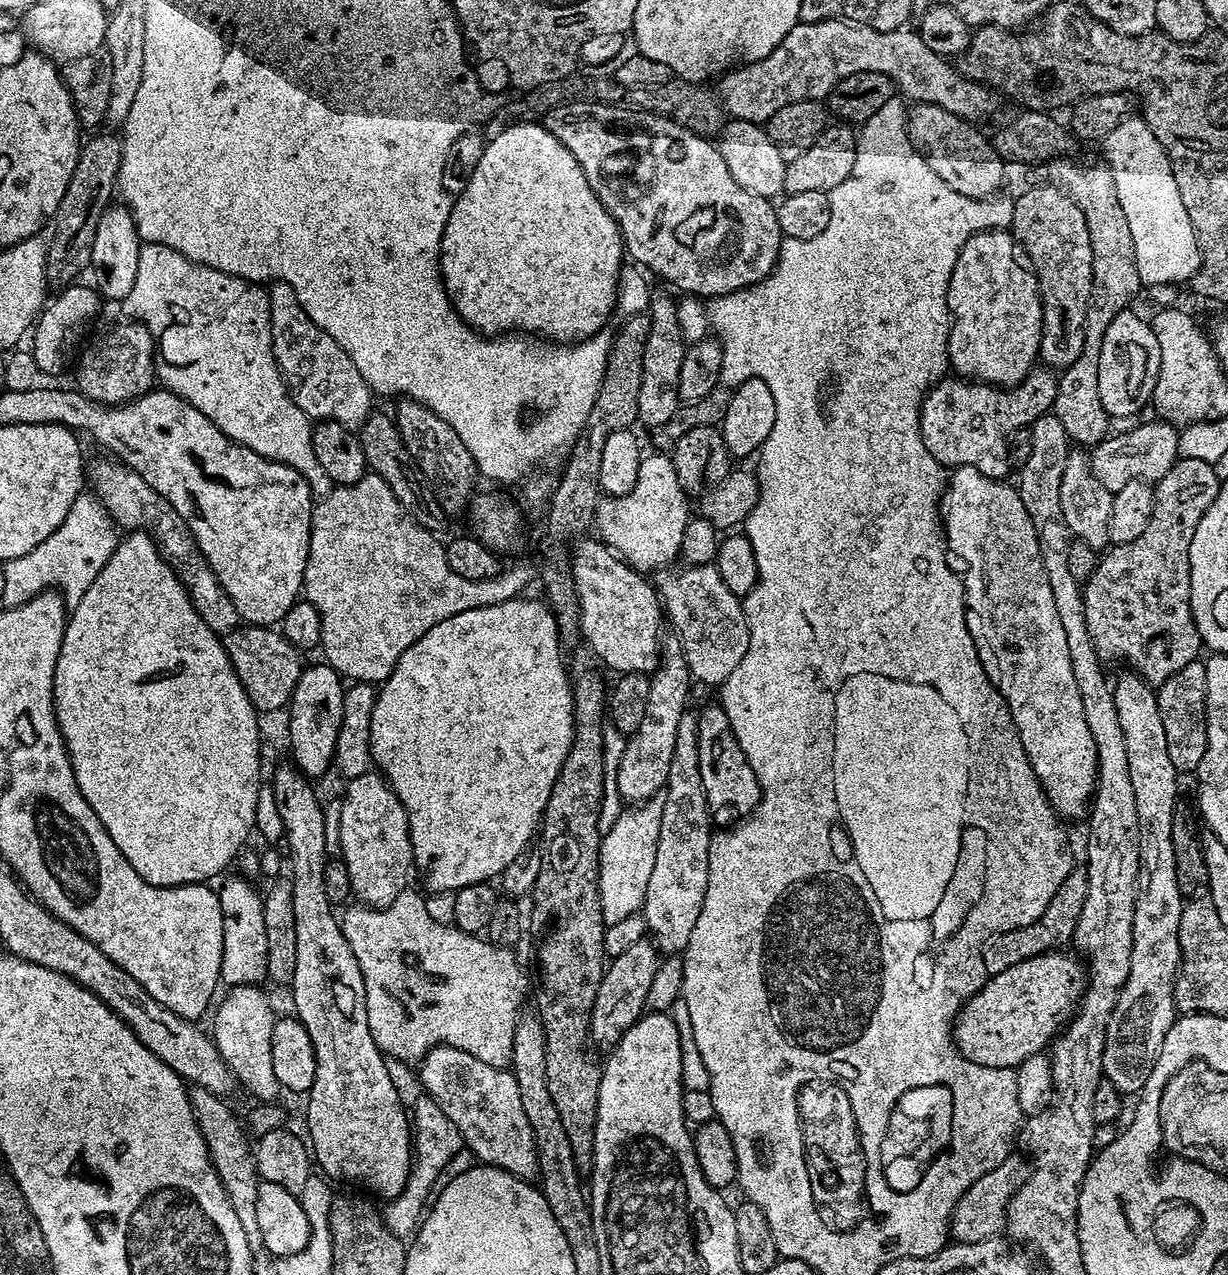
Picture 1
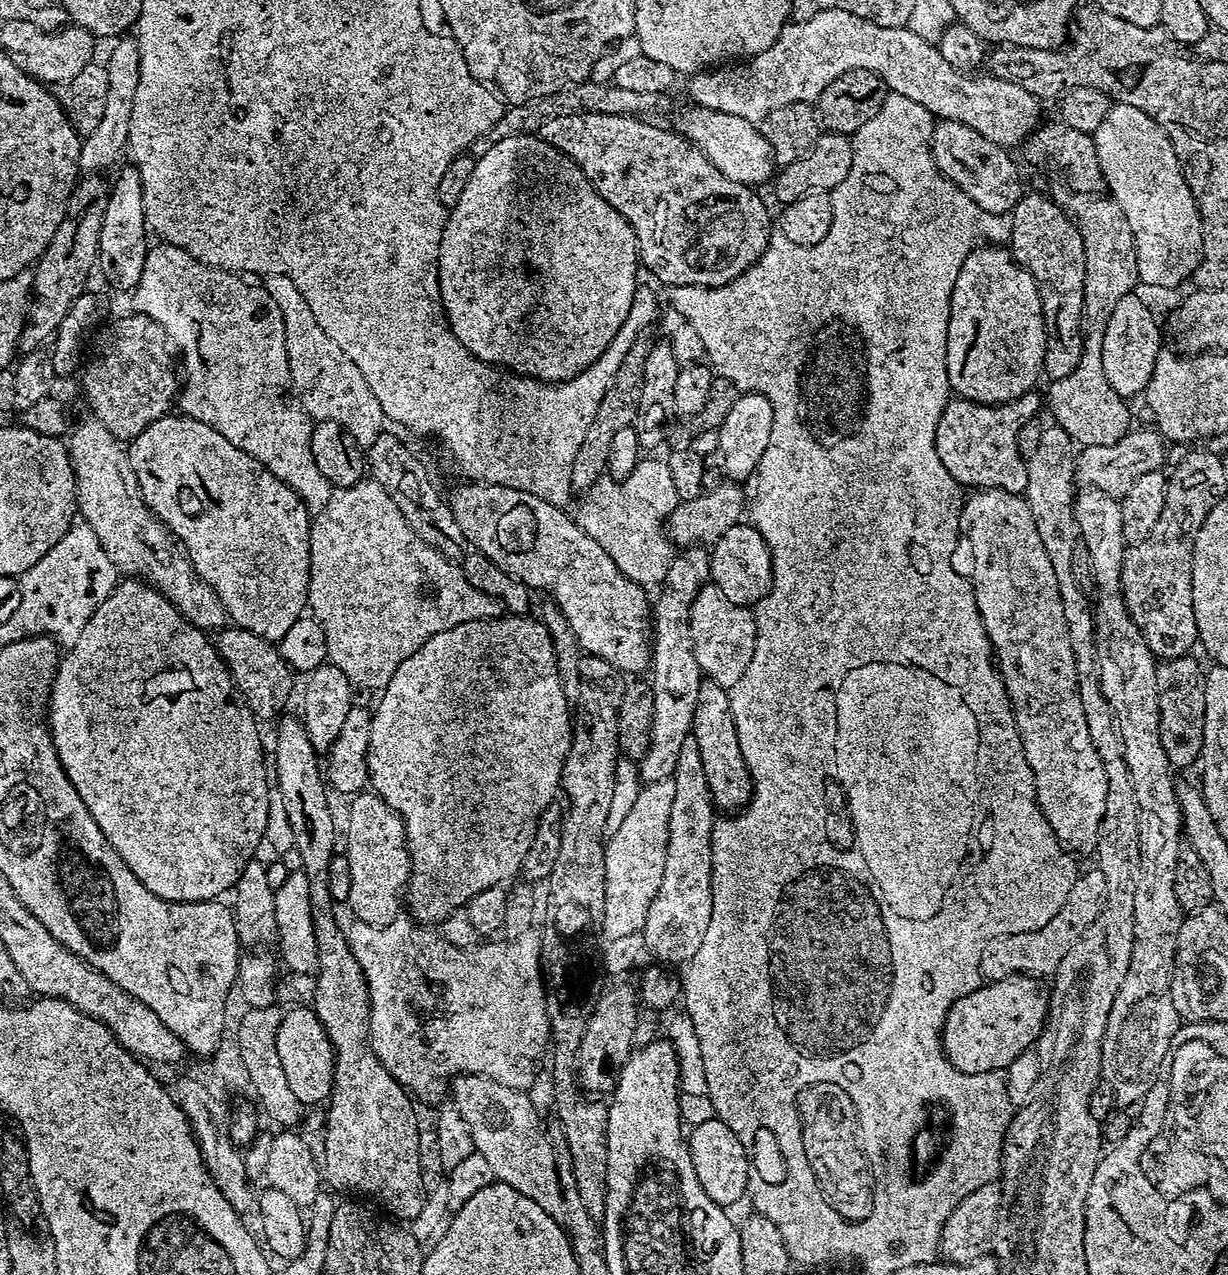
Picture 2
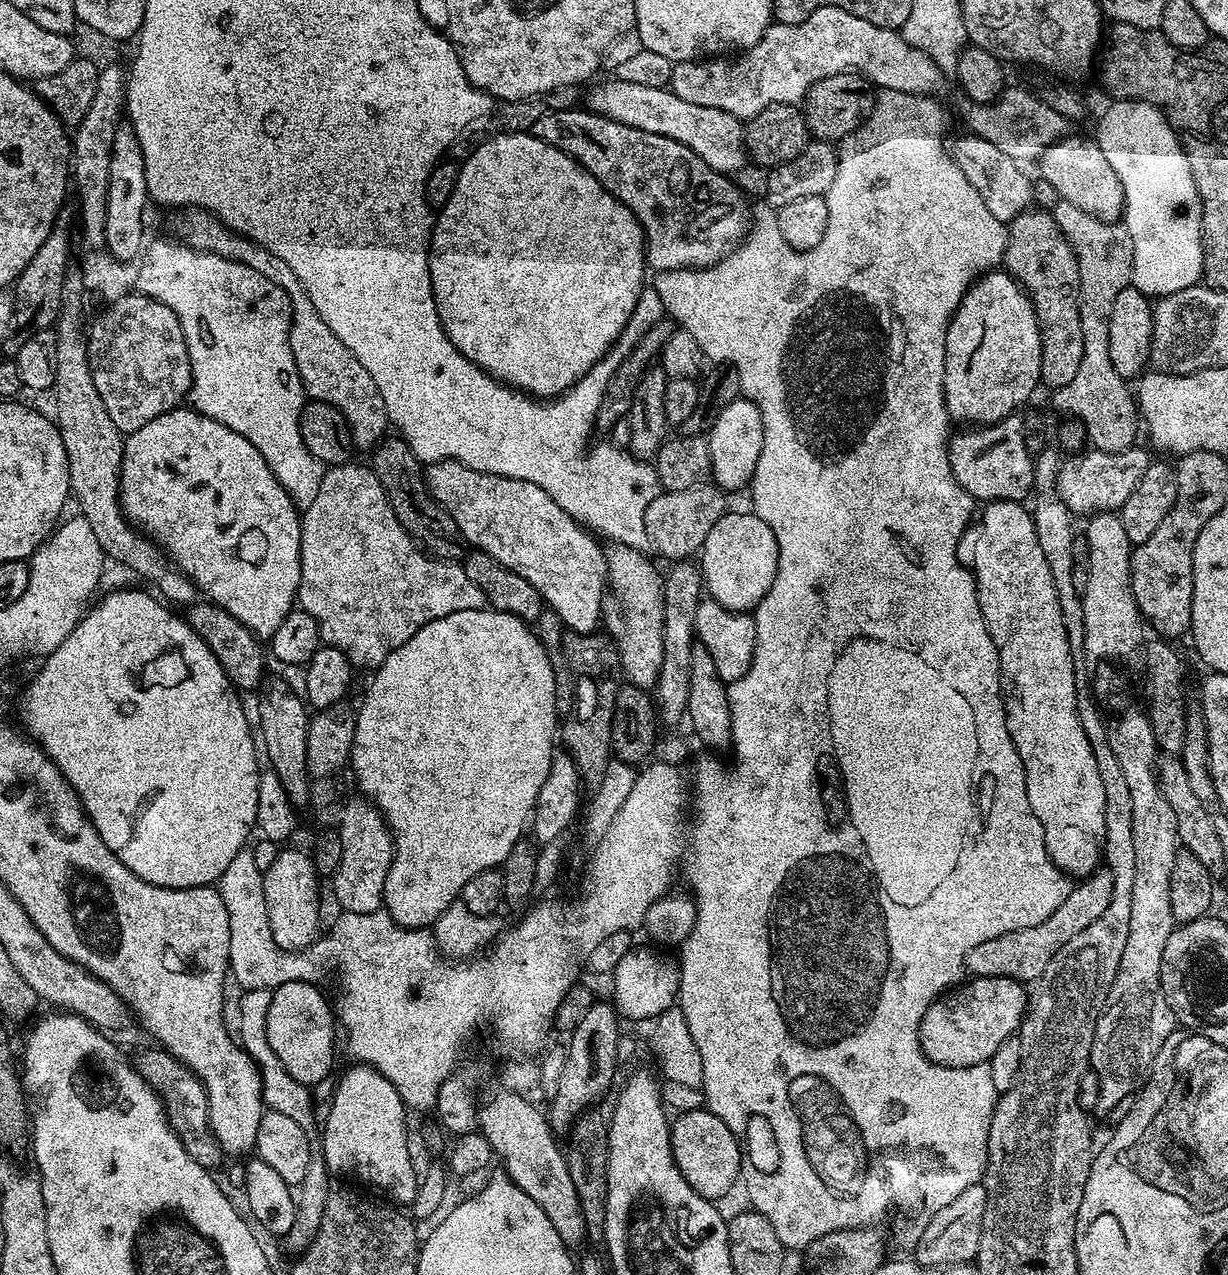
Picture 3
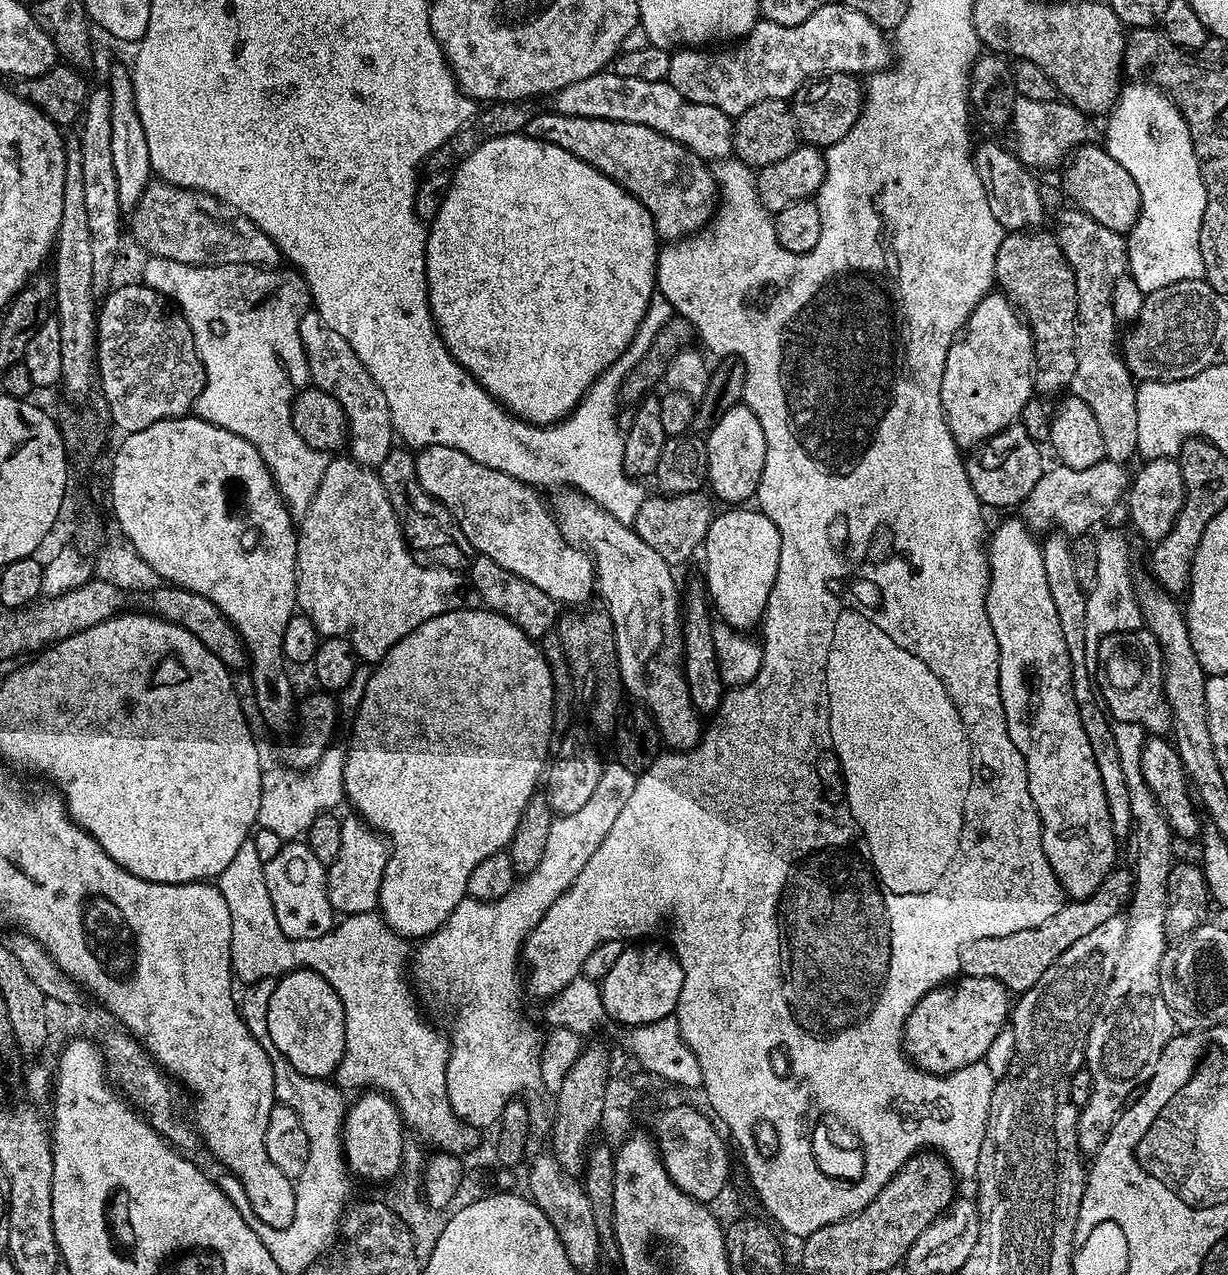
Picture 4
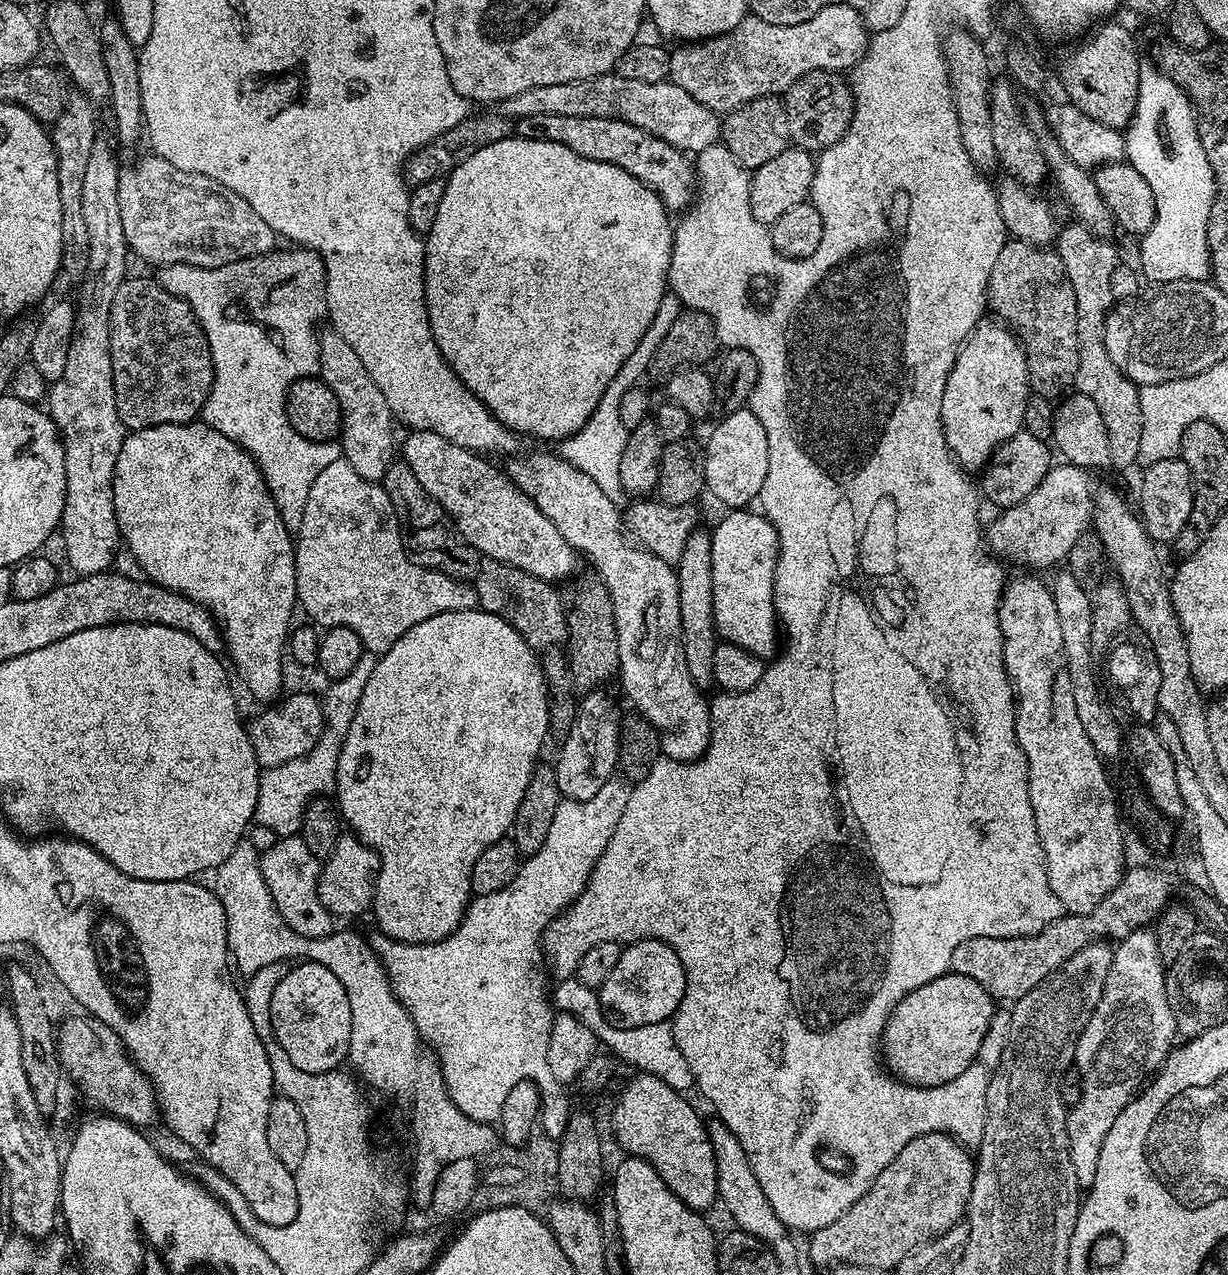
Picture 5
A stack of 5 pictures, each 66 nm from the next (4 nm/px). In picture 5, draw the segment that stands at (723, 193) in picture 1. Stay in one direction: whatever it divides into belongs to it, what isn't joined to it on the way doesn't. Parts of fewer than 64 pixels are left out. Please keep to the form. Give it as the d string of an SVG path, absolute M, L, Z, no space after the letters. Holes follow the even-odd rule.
M530 114L515 121L514 132L521 140L558 142L574 150L574 154L582 154L582 158L594 158L598 162L622 166L626 174L634 174L638 182L647 188L656 189L669 213L683 213L694 199L696 174L693 161L680 149L670 146L670 142L662 142L662 138L638 126L630 126L630 122L614 118L566 118L562 114Z

